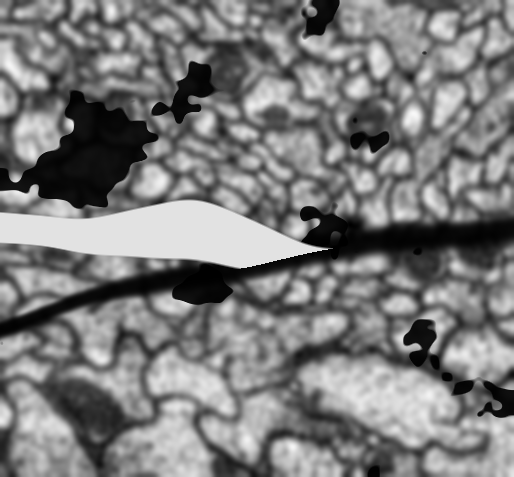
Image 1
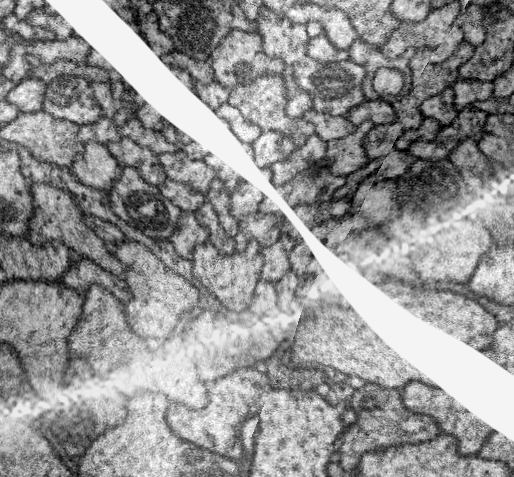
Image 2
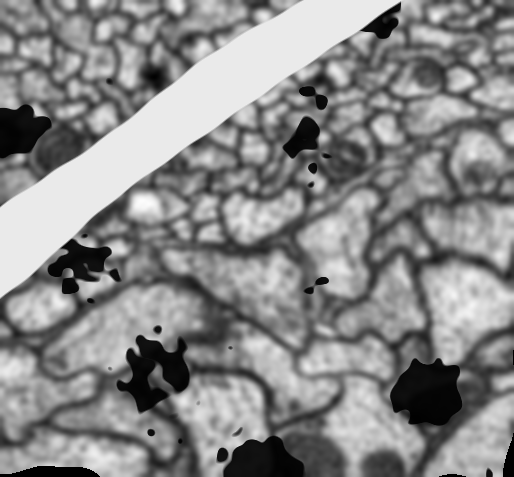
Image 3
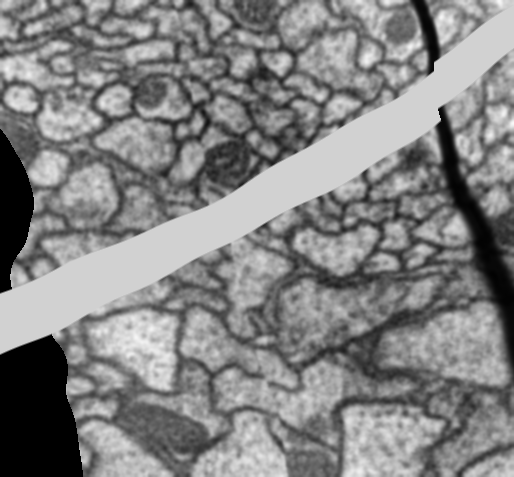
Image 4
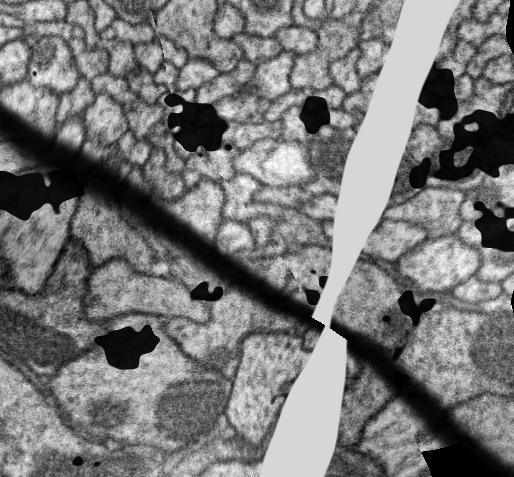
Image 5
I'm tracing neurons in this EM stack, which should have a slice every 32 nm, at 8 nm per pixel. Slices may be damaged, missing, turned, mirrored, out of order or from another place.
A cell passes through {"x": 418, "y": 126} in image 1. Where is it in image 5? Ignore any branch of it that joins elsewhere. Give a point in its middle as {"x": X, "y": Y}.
{"x": 314, "y": 7}

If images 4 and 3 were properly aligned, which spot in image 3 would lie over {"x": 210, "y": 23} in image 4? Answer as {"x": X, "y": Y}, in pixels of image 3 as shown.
{"x": 370, "y": 41}

